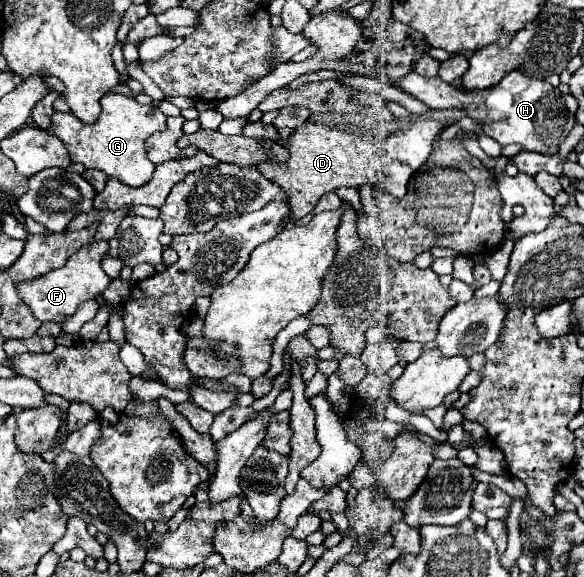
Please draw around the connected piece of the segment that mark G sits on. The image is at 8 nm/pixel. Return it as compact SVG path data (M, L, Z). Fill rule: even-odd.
M109 92L101 98L101 116L95 124L83 124L79 122L73 114L65 112L53 114L51 126L47 128L49 134L55 134L63 146L67 146L71 162L79 162L85 168L95 168L105 172L109 178L117 178L119 182L139 188L151 180L151 174L155 166L149 162L147 152L145 152L145 140L155 134L165 130L165 120L167 116L153 106L143 106L137 100Z

